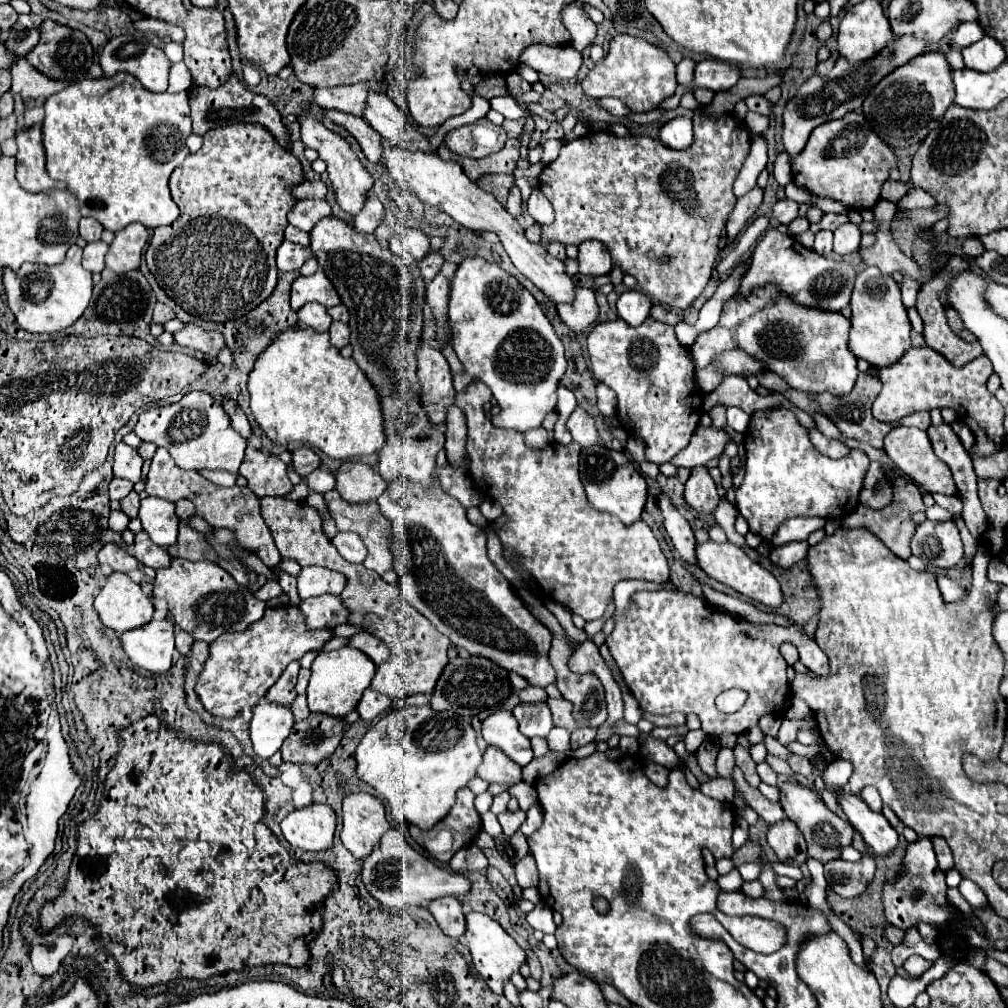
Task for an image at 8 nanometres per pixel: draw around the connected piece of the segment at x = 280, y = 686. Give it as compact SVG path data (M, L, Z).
M291 662L285 670L283 670L283 674L281 674L281 678L269 688L269 692L267 692L267 700L269 702L275 702L275 704L285 704L285 706L291 706L291 702L295 700L295 696L297 696L297 692L295 692L295 684L297 684L297 672L299 672L299 662Z

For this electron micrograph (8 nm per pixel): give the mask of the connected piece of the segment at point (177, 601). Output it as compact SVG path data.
M173 558L169 568L157 570L153 582L153 598L167 602L173 622L181 630L189 632L195 640L205 642L213 642L227 632L241 632L249 628L253 622L263 618L267 608L267 604L257 600L247 586L237 584L233 576L209 560L191 562L185 558Z

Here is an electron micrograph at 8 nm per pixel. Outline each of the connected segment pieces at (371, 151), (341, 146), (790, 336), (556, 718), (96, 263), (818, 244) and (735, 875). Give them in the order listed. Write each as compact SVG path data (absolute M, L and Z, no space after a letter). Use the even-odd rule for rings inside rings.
M325 110L325 116L351 132L351 136L359 142L359 146L369 162L381 164L381 150L383 150L381 136L363 118L347 114L347 112L339 112L339 110Z
M301 114L299 116L299 124L301 124L301 140L305 146L317 150L319 158L327 162L327 172L329 172L329 180L335 188L337 194L337 202L339 206L349 212L349 214L359 214L359 210L363 208L365 202L365 194L371 190L373 186L373 178L371 174L363 168L363 164L359 162L359 158L355 156L355 152L351 150L349 142L345 142L337 132L325 128L319 120L315 120L311 114Z
M763 286L761 290L753 290L749 298L741 298L741 302L733 302L733 296L725 300L719 324L697 338L697 342L691 346L691 354L695 366L705 368L707 364L713 362L713 358L717 358L717 354L723 354L725 350L741 348L747 354L753 354L753 358L765 362L765 366L769 366L771 372L779 374L791 388L799 392L807 392L807 394L829 392L835 396L843 396L853 390L859 374L857 358L847 348L849 328L851 322L841 312L833 314L831 310L809 310L807 306L797 306L797 302L789 302L789 298L785 298L785 294L777 294L773 286Z
M547 698L545 702L547 702L547 706L549 706L551 712L553 712L553 722L555 722L555 726L567 728L569 732L573 732L573 730L579 728L577 722L573 720L573 714L571 714L571 708L573 708L573 706L571 706L569 700L565 700L565 698Z
M93 242L87 244L83 250L83 266L89 272L101 272L105 268L105 254L107 254L107 244L105 242Z
M819 230L815 234L815 246L813 246L813 250L817 254L821 254L821 256L829 256L831 248L833 248L833 232L831 230Z
M731 870L727 876L721 876L717 882L719 882L723 892L735 892L735 890L741 890L743 878L741 878L741 874L737 870Z

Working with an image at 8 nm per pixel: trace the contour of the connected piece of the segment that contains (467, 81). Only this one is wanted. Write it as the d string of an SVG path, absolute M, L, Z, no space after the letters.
M468 72L467 78L463 79L460 82L462 90L471 98L471 108L463 114L448 119L443 125L438 128L437 132L433 134L433 138L431 138L431 142L433 142L435 146L439 146L439 144L442 144L444 135L447 133L447 131L461 127L466 124L473 123L485 117L487 112L489 111L489 101L480 97L474 92L474 86L471 83L471 78L476 75L477 73Z

